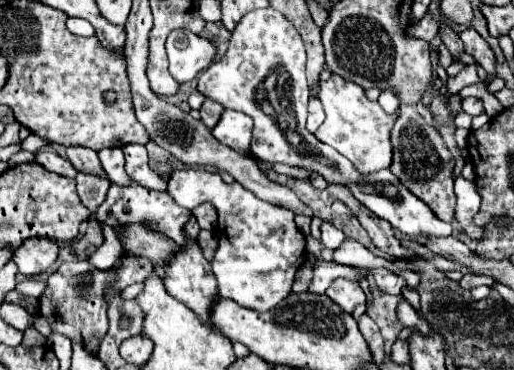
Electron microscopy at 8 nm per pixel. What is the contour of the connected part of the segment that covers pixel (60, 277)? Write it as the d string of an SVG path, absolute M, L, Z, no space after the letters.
M119 256L121 266L113 266L109 270L95 268L89 258L65 262L59 266L59 272L53 272L47 280L45 292L39 296L39 312L49 320L49 326L53 332L65 334L69 340L79 342L87 352L97 354L101 340L107 334L109 320L107 320L107 308L109 302L105 298L107 290L121 292L129 284L135 284L139 280L145 280L147 274L153 270L153 264L147 258L131 258L131 256Z

